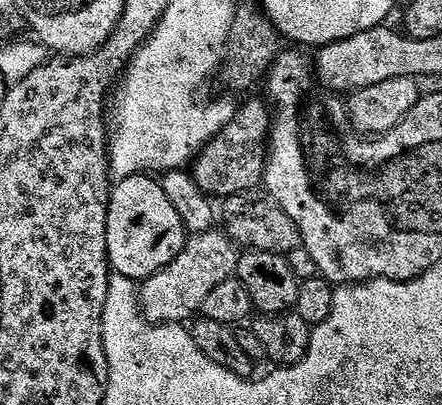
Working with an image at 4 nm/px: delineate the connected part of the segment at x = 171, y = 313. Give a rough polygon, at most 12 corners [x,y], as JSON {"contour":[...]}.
{"contour":[[223,230],[189,236],[172,263],[141,282],[153,325],[186,323],[237,274]]}

